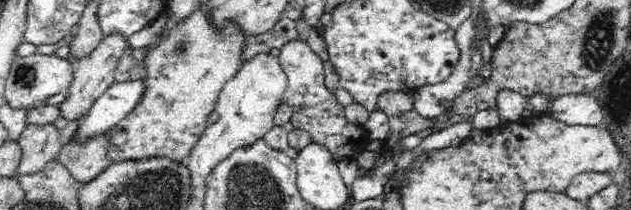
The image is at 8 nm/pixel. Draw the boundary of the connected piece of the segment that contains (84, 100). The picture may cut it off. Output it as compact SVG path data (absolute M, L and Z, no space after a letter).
M118 32L103 36L98 43L97 49L92 54L82 57L76 61L76 69L73 69L72 83L66 93L66 99L58 105L60 116L68 121L78 121L85 113L88 113L90 106L98 99L115 81L114 71L120 61L124 50L129 47L129 42L124 34Z

